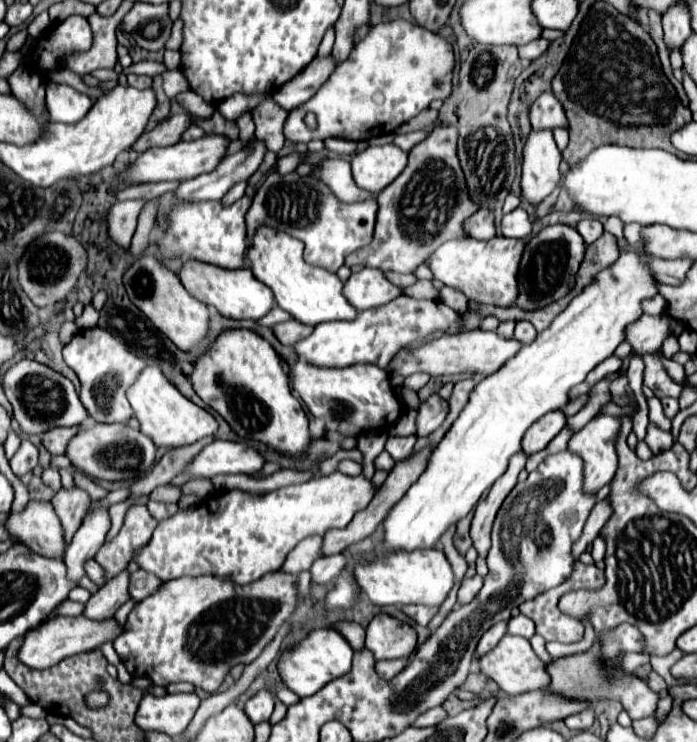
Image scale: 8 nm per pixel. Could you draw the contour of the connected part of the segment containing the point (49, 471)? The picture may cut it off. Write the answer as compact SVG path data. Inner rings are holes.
M49 466L49 468L45 468L45 472L43 472L43 482L47 484L47 486L51 486L55 492L61 488L61 476L59 476L59 470L55 468L55 466Z

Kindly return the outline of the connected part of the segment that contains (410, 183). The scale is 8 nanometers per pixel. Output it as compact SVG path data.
M437 126L417 148L409 152L409 162L401 176L379 192L377 226L371 244L355 250L345 258L347 266L365 264L385 272L413 272L429 254L449 238L463 238L463 220L469 218L477 204L467 196L465 178L457 160L457 128Z

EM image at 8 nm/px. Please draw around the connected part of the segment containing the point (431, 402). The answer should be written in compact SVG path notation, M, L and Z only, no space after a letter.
M431 394L423 406L419 408L417 416L417 436L429 436L435 432L449 414L449 402L443 400L439 394Z

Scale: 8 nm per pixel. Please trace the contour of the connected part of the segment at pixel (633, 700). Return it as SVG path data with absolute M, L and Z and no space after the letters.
M601 636L595 638L593 646L587 652L557 658L557 660L545 664L545 670L551 676L551 682L545 688L545 692L565 696L569 700L583 700L591 706L597 706L597 704L609 702L609 700L617 700L623 704L623 708L627 710L627 714L633 720L651 716L657 708L657 700L659 700L657 694L635 672L627 674L627 672L621 672L619 668L607 668L605 660L609 660L609 658L605 658L601 652L601 640L603 640Z

